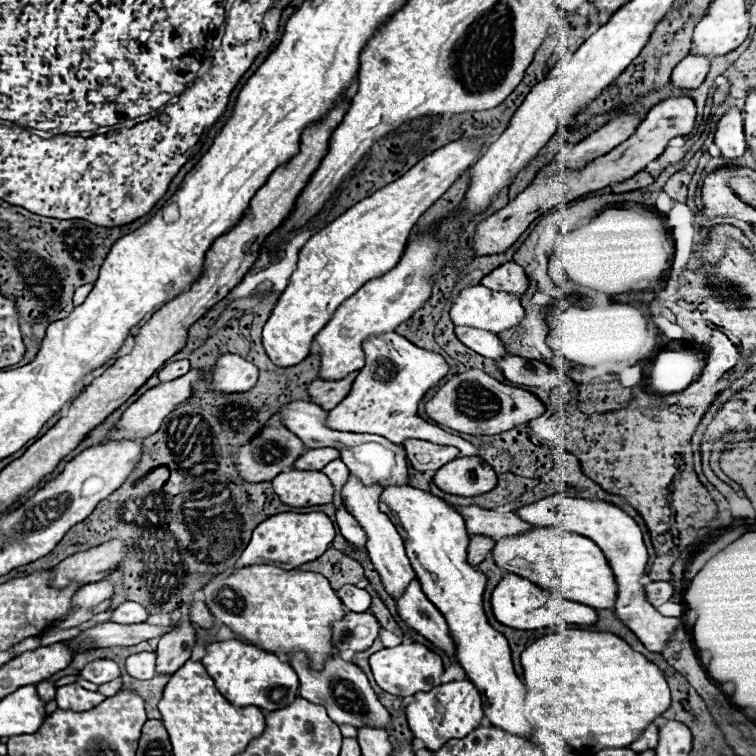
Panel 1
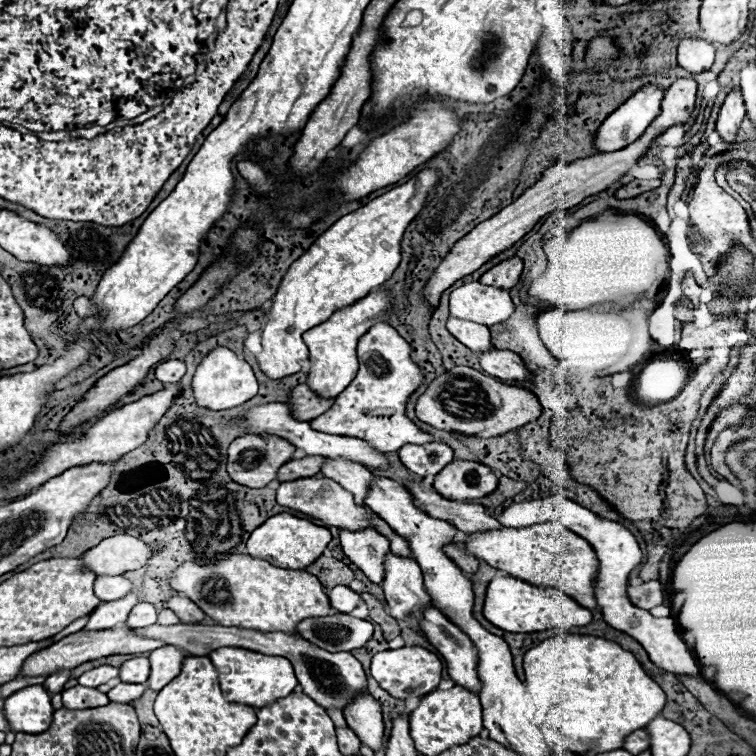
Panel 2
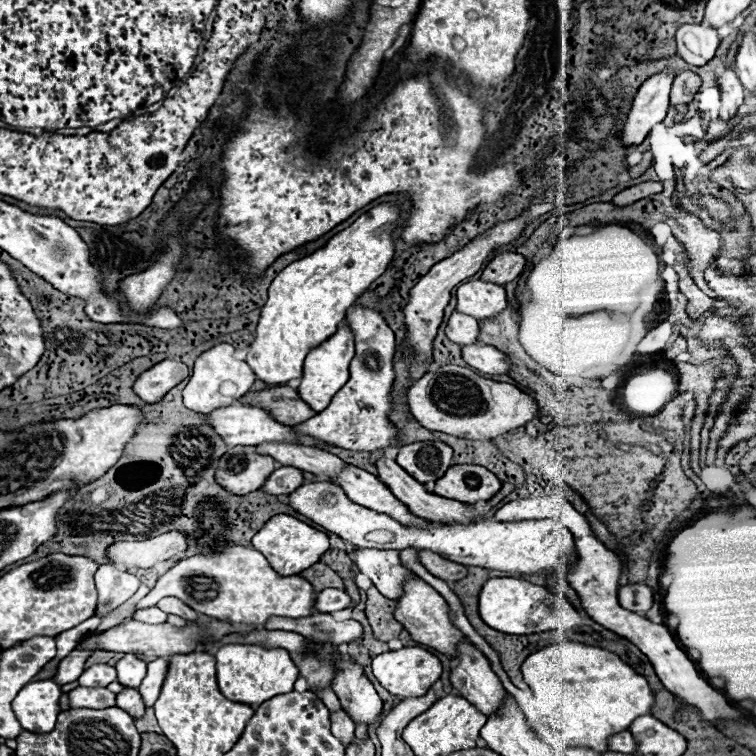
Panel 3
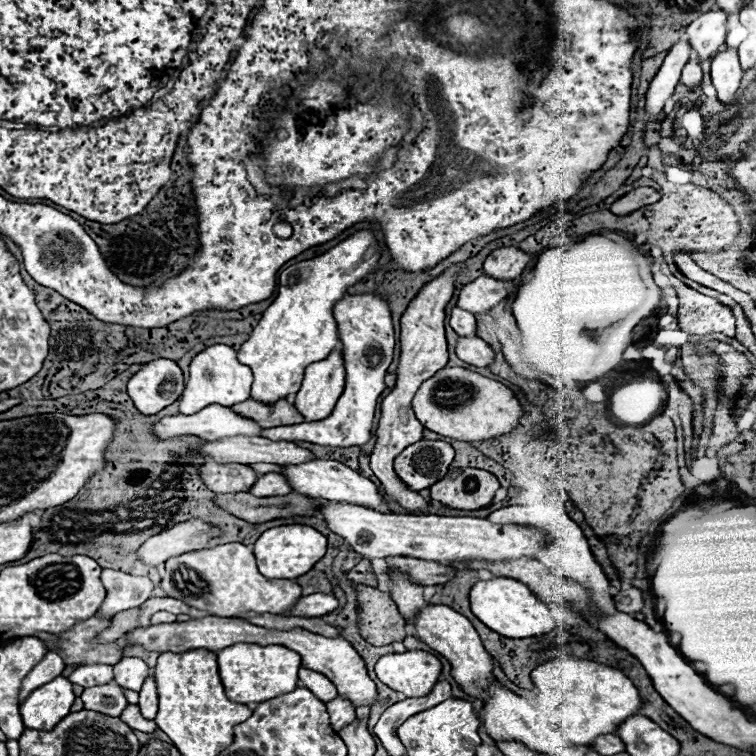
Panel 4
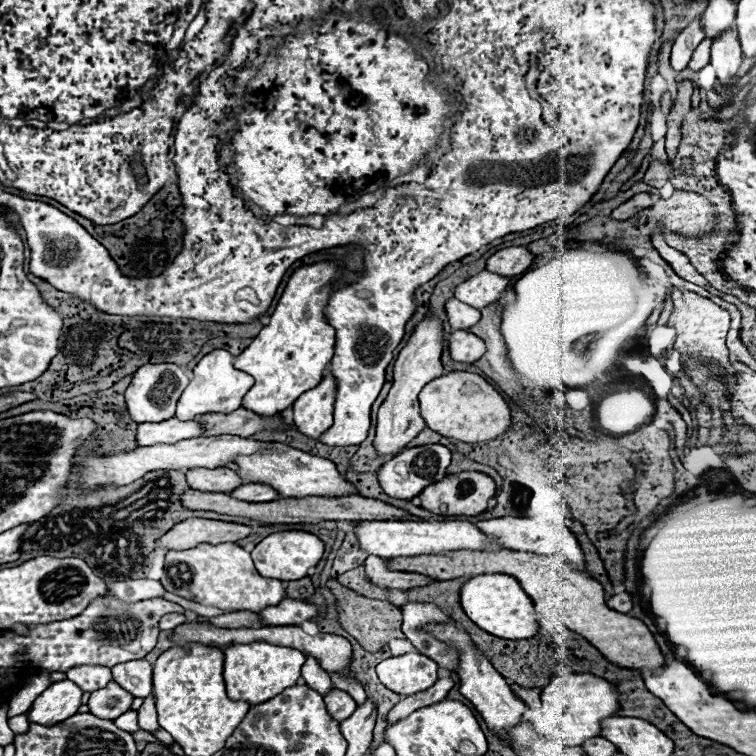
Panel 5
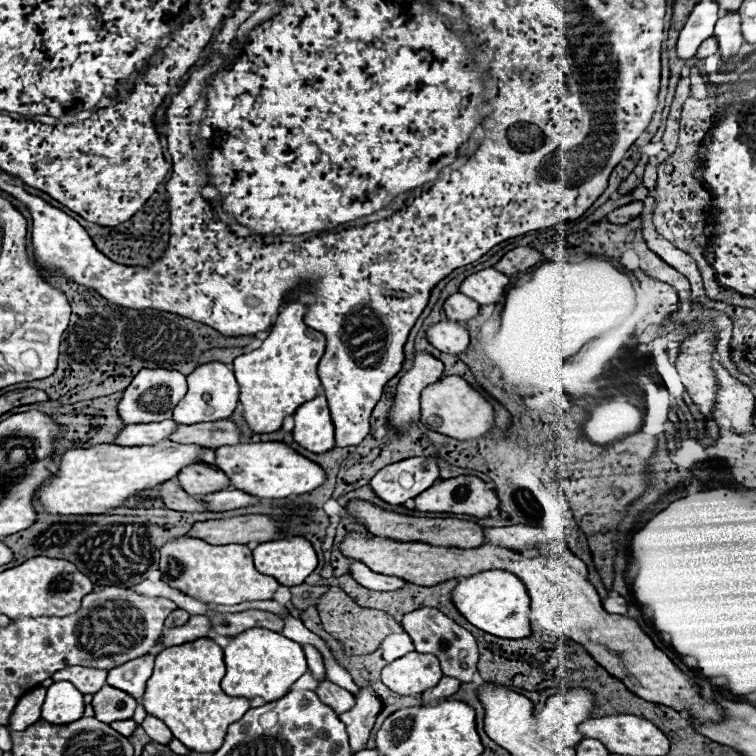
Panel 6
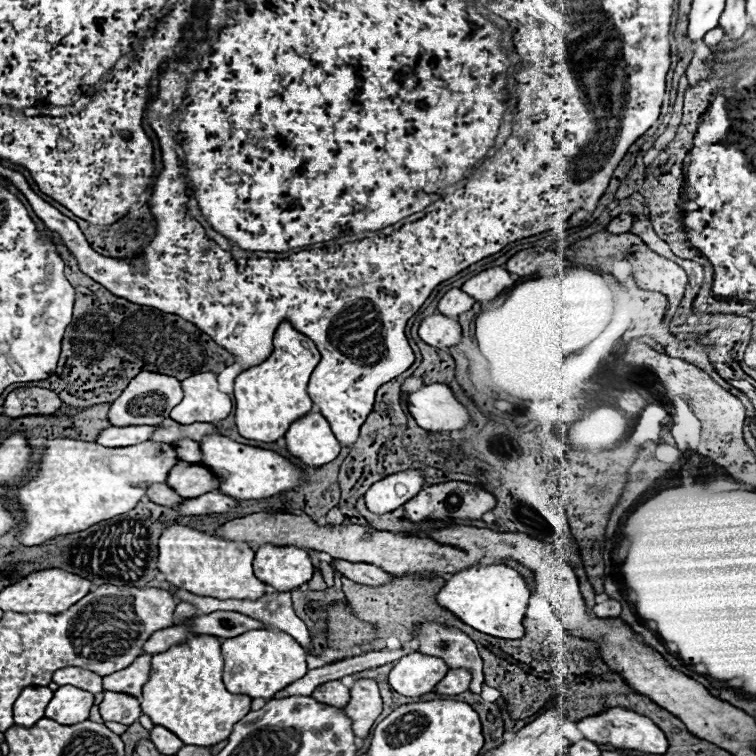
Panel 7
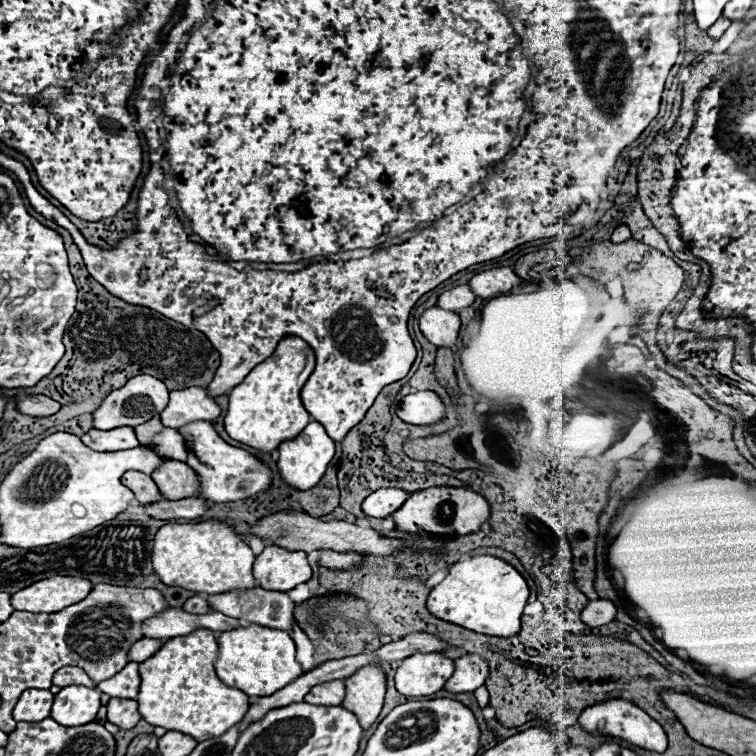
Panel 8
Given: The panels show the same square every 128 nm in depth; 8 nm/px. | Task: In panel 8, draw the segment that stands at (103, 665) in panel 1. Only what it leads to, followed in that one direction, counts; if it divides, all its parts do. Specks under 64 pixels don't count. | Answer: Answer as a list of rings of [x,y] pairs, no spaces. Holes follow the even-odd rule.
[[[64,666],[54,674],[52,680],[54,686],[64,688],[64,686],[72,686],[72,684],[80,684],[80,686],[94,686],[92,680],[88,678],[88,674],[76,666]]]

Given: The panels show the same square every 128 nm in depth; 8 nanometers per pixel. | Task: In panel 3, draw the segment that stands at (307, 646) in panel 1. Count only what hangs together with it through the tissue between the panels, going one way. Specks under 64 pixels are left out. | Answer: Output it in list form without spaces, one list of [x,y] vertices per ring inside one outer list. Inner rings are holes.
[[[228,546],[218,554],[196,554],[180,560],[158,578],[156,586],[136,604],[134,610],[150,608],[166,596],[180,598],[192,606],[192,610],[232,624],[262,626],[272,614],[286,618],[304,618],[314,614],[314,590],[310,582],[300,576],[278,576],[260,552],[246,546]]]

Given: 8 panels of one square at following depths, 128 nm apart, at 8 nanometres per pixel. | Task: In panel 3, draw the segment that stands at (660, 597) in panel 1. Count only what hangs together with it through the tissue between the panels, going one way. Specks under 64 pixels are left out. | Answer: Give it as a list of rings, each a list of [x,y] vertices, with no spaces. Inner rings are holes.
[[[628,584],[622,586],[618,592],[618,600],[622,608],[628,608],[632,612],[646,612],[652,606],[652,588],[644,584]]]

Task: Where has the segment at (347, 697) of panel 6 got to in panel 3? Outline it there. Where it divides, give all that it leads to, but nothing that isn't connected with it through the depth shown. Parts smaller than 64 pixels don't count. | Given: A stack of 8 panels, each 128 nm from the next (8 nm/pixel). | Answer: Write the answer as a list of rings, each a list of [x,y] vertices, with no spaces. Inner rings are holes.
[[[338,710],[330,714],[330,722],[332,722],[332,734],[336,738],[340,738],[340,742],[344,742],[344,746],[348,742],[352,742],[354,738],[354,720],[348,716],[346,710]]]

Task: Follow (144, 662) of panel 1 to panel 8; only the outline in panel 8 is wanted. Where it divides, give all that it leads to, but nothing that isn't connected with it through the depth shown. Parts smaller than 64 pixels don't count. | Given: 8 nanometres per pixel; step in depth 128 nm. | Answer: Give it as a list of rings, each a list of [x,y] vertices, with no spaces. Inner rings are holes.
[[[130,662],[116,676],[98,684],[98,690],[108,694],[110,698],[126,698],[126,700],[134,700],[138,696],[138,688],[140,688],[140,674],[136,662]]]

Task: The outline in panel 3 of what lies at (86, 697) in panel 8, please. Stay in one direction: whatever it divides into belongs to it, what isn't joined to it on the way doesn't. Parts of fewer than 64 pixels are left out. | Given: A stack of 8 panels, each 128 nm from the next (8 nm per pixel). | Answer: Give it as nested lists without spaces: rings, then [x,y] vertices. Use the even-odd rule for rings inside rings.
[[[54,680],[30,682],[14,698],[12,708],[28,732],[52,732],[60,710],[62,688]]]

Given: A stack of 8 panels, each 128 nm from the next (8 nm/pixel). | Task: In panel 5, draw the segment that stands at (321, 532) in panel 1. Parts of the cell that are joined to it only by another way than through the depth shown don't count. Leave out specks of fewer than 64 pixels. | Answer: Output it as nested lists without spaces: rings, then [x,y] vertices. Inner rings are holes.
[[[296,530],[276,532],[276,534],[264,538],[252,550],[256,570],[266,578],[276,578],[276,580],[282,580],[282,582],[304,578],[308,574],[308,570],[320,562],[322,554],[324,554],[324,544],[318,536],[308,534],[308,532],[296,532]]]

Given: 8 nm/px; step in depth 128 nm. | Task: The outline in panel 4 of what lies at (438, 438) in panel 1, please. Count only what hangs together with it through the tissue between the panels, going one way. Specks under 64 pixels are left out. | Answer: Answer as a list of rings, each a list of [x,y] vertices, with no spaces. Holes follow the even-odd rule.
[[[374,292],[358,294],[358,296],[346,294],[334,304],[334,318],[338,322],[338,336],[342,342],[346,386],[332,414],[320,422],[302,422],[288,428],[286,426],[268,428],[262,432],[264,438],[304,440],[304,442],[314,442],[320,446],[336,446],[336,448],[362,446],[370,440],[376,402],[384,390],[384,374],[392,362],[392,352],[394,352],[394,342],[396,342],[392,312],[390,312],[388,302]]]

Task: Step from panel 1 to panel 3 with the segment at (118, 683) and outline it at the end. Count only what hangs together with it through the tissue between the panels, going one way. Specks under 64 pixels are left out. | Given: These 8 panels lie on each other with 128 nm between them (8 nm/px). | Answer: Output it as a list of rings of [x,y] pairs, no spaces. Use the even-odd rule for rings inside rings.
[[[124,690],[118,694],[118,700],[116,700],[116,706],[122,708],[124,712],[128,712],[132,718],[142,718],[146,708],[144,708],[144,702],[140,698],[140,692],[138,690]]]

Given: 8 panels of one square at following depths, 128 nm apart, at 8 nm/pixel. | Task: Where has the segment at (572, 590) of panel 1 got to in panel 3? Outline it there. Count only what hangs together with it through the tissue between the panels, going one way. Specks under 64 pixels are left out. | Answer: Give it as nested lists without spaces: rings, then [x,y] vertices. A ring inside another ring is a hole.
[[[310,482],[302,484],[298,490],[288,494],[288,504],[324,526],[328,532],[340,536],[342,540],[374,550],[430,550],[440,554],[446,560],[464,564],[464,566],[480,566],[502,572],[556,572],[558,564],[574,562],[574,540],[566,526],[556,520],[524,520],[524,522],[486,522],[476,520],[470,524],[442,524],[430,522],[428,528],[404,526],[388,514],[380,514],[368,510],[360,504],[348,500],[340,488],[330,482]]]

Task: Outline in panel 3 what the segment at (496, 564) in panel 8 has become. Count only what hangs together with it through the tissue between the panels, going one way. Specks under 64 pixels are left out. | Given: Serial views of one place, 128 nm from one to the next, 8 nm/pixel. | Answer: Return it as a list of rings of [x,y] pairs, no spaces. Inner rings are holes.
[[[490,578],[480,590],[478,612],[488,626],[512,636],[524,636],[548,630],[568,630],[582,622],[574,606],[564,596],[550,594],[546,588],[518,578]]]

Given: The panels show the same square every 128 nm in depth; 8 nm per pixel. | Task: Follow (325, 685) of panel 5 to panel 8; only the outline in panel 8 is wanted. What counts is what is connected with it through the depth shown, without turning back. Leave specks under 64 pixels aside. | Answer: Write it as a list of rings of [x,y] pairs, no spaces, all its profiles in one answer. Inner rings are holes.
[[[256,586],[252,590],[230,590],[208,596],[208,602],[212,610],[244,622],[256,622],[278,630],[290,630],[294,626],[294,604],[284,592],[270,592]]]

